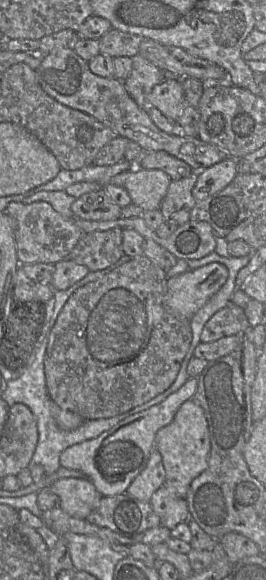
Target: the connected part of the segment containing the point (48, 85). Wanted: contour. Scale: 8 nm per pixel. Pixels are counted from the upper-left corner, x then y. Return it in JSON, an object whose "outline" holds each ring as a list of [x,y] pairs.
{"outline":[[[71,47],[54,49],[46,54],[35,70],[41,88],[59,103],[91,115],[119,136],[141,146],[145,152],[164,151],[186,162],[194,170],[204,170],[230,158],[216,145],[205,143],[196,137],[174,136],[160,130],[146,110],[129,95],[124,82],[116,78],[104,78],[94,74],[88,61]]]}

